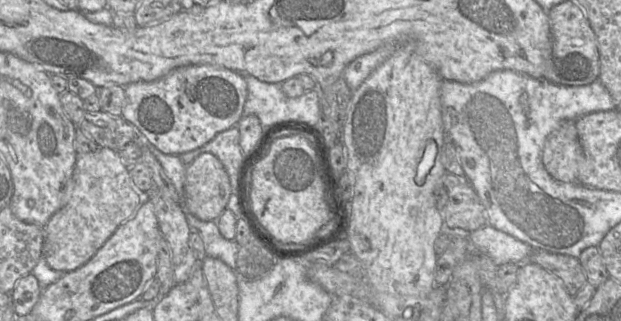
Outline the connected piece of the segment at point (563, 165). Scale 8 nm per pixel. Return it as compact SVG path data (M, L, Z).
M567 121L547 138L543 148L542 162L546 171L555 180L577 183L582 155L575 121Z

